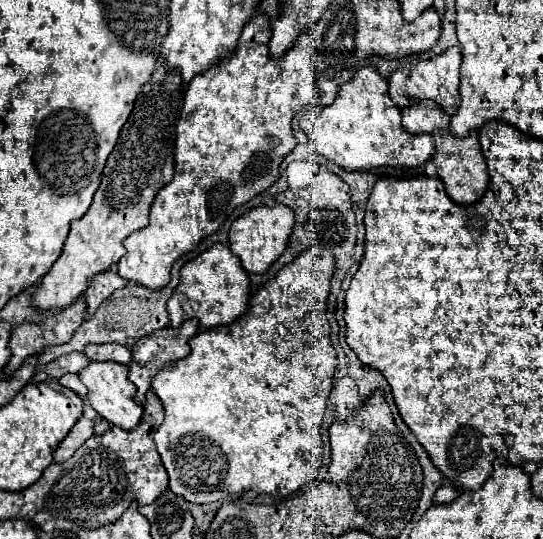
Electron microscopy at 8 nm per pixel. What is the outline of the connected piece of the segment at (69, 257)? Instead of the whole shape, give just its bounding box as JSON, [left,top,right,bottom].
[32,66,186,310]

